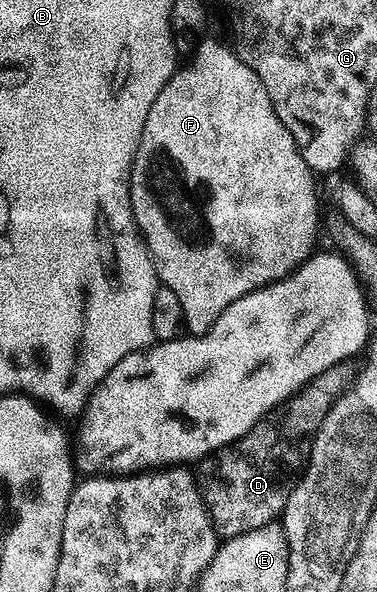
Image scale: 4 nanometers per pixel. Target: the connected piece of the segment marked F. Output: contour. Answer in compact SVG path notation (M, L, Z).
M203 38L198 41L190 60L172 74L172 78L156 94L156 102L152 102L152 110L148 110L148 122L144 122L144 134L140 134L140 146L136 150L134 165L130 171L130 205L138 231L146 242L150 257L154 259L154 271L158 273L161 287L172 290L180 307L184 309L184 328L189 335L203 336L220 314L228 310L236 298L266 284L274 284L284 280L294 272L315 251L314 243L320 236L320 212L318 216L318 192L314 189L315 173L304 162L302 151L296 146L292 134L280 122L272 102L268 98L268 90L260 82L260 78L243 60L238 57L233 47L221 44L218 40Z

